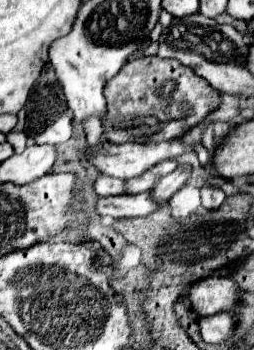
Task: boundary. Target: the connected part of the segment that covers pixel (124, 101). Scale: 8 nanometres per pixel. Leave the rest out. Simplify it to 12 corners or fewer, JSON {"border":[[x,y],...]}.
{"border":[[176,60],[126,62],[106,84],[108,140],[184,136],[220,94]]}

